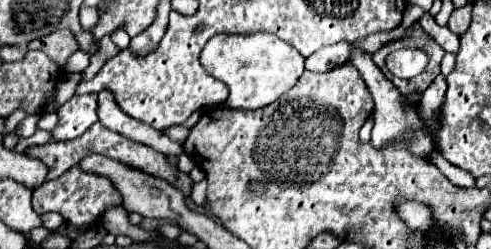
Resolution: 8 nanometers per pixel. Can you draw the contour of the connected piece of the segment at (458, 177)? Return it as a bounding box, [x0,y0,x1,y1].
[430,154,474,186]

